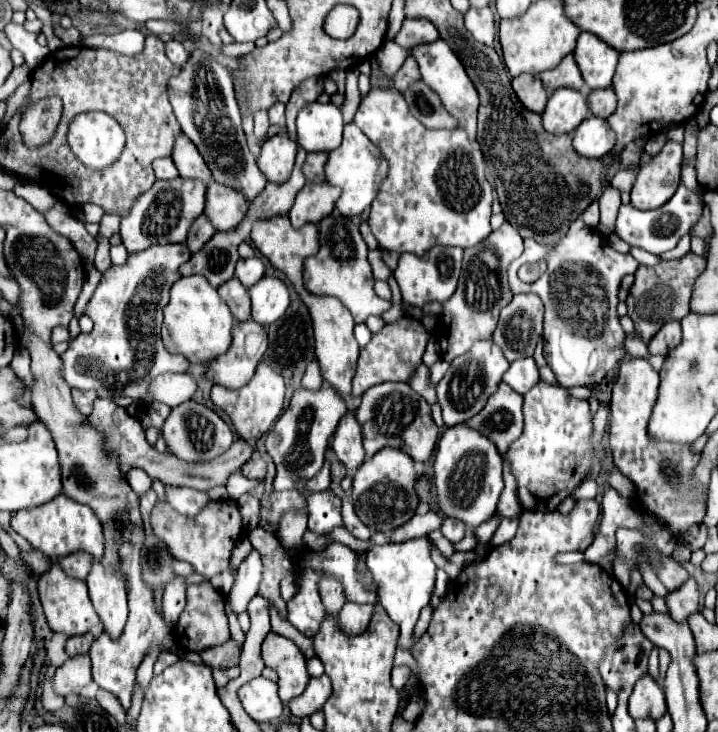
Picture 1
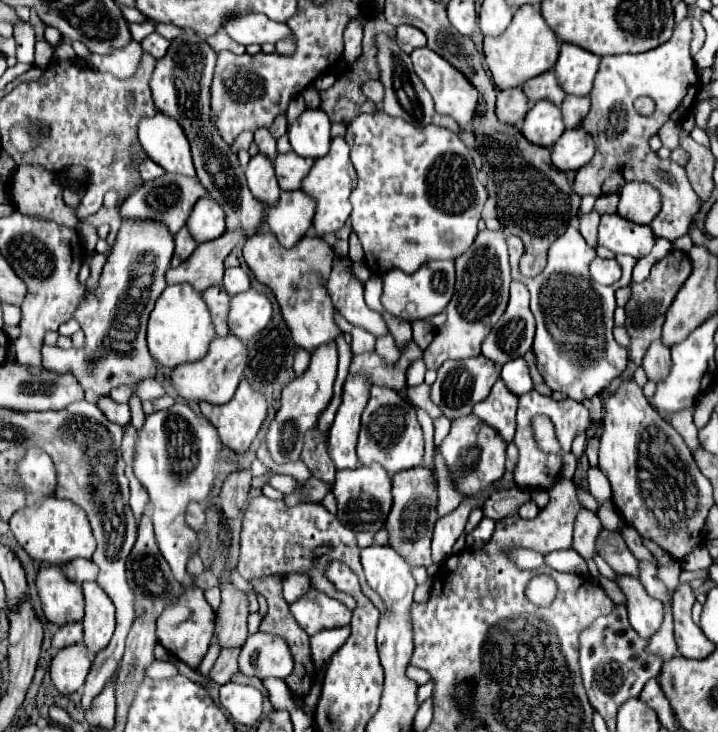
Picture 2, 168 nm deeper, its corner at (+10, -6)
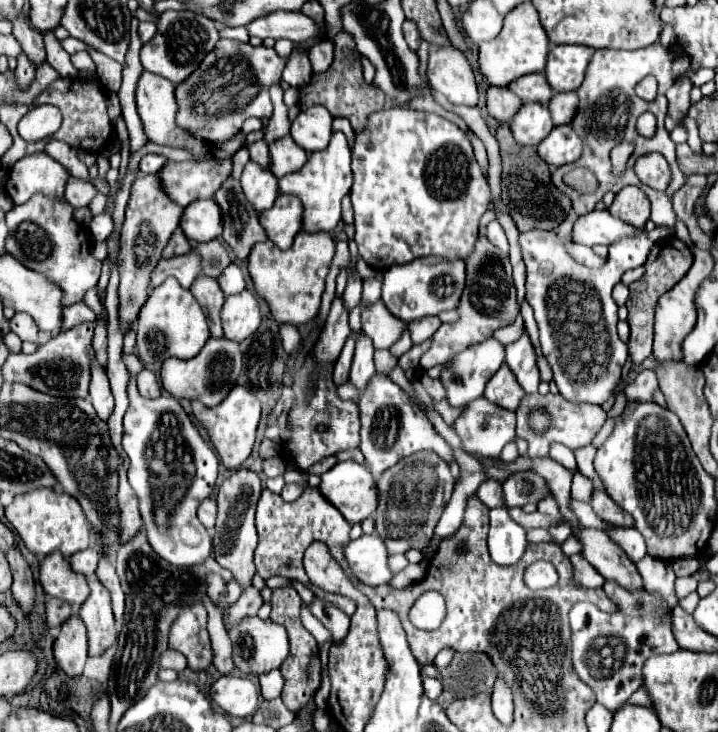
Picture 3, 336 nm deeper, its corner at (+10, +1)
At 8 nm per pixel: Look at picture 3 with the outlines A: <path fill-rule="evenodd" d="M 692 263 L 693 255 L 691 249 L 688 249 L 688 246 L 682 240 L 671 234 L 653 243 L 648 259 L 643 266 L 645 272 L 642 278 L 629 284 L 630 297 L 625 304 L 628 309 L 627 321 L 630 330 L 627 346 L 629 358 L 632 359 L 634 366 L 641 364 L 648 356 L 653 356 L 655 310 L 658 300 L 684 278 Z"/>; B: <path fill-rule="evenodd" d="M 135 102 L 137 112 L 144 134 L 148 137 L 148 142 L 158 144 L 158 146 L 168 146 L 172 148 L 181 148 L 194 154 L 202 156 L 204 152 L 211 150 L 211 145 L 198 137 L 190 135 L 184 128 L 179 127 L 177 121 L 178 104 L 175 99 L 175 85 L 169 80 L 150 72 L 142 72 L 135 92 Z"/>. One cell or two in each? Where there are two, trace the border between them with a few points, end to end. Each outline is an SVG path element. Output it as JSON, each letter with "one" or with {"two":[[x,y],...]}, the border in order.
{"A":"one","B":"one"}

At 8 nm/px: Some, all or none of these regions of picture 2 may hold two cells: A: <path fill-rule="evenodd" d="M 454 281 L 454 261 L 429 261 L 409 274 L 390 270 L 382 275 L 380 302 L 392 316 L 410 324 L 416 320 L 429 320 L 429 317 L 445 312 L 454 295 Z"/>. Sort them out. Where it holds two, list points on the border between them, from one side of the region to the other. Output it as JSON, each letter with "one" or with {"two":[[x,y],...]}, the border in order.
{"A":"one"}

